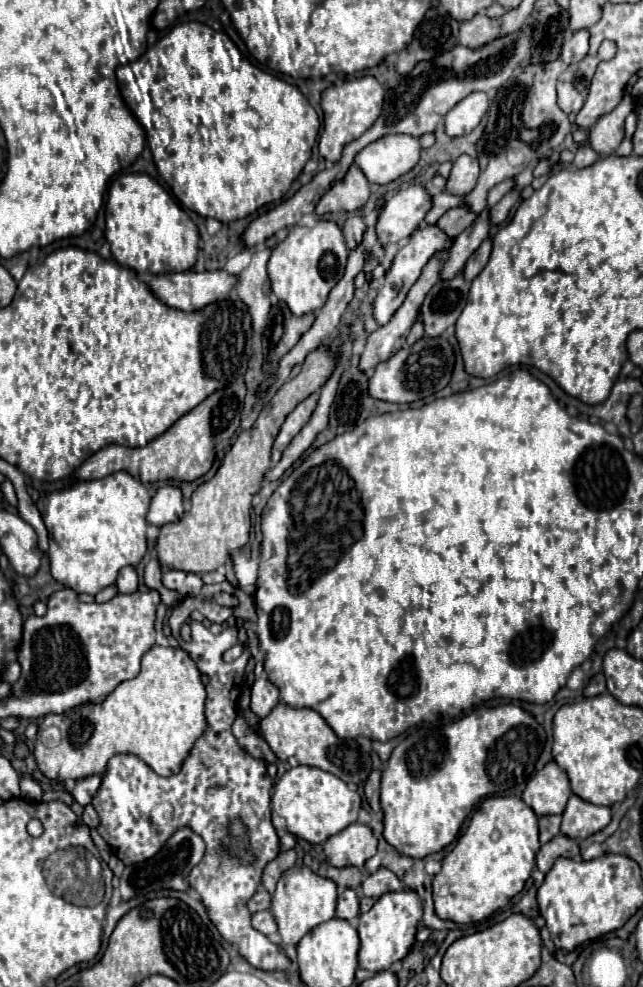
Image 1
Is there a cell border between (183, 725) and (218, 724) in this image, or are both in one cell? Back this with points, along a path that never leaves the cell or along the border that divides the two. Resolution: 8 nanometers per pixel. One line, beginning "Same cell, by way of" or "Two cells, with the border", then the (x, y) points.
Two cells, with the border (165, 777), (180, 772), (184, 761), (188, 758), (188, 753), (192, 752), (196, 741), (208, 728), (207, 719), (204, 715), (206, 686)

